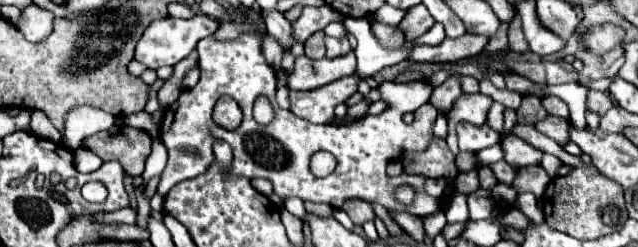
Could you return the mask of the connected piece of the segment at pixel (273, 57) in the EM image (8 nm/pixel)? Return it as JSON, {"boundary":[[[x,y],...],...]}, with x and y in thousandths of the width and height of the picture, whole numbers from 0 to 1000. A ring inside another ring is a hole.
{"boundary":[[[415,142],[415,158],[412,158],[412,223],[415,223],[418,255],[422,255],[428,279],[440,271],[444,190],[437,190],[437,174],[434,174],[428,150],[422,150],[422,142]]]}

